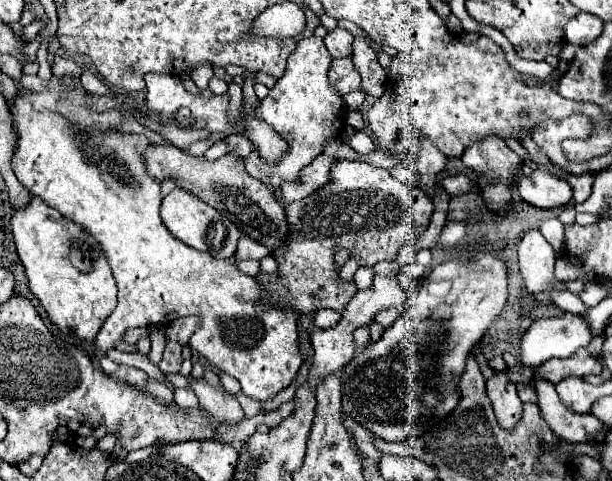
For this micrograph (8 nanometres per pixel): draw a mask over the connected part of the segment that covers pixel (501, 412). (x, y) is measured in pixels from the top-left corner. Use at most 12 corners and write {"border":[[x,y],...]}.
{"border":[[506,372],[486,380],[500,426],[514,428],[522,418],[522,400]]}

